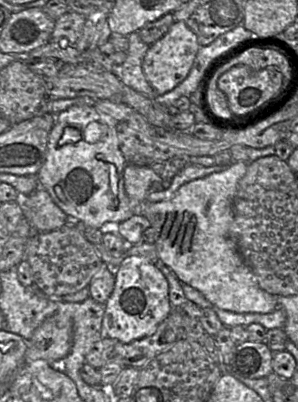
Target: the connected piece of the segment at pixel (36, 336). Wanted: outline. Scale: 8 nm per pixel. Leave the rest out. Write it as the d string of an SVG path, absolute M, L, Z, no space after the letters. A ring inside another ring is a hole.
M53 315L46 318L32 333L29 340L26 340L27 349L24 353L23 363L28 364L35 360L44 360L49 364L63 359L70 351L72 344L72 322L66 315Z

